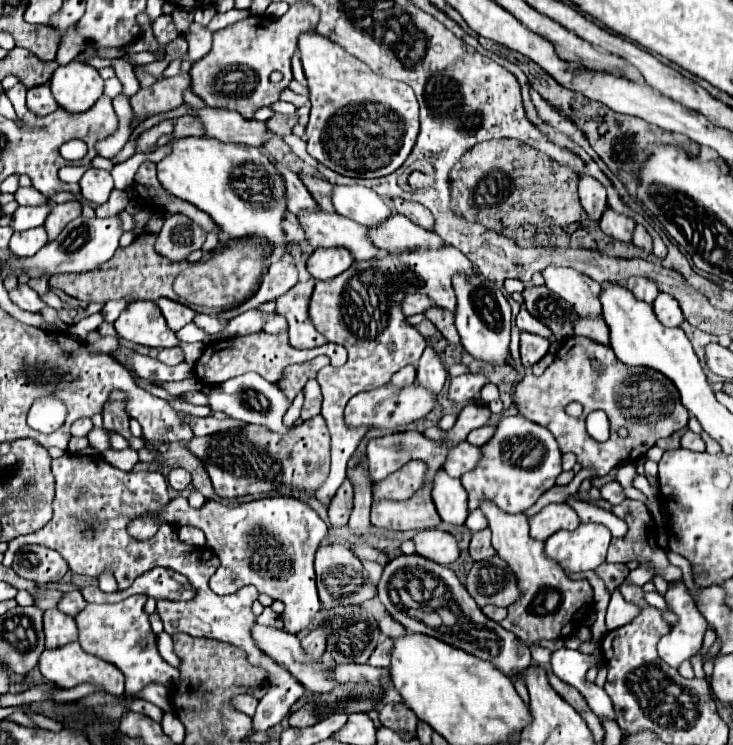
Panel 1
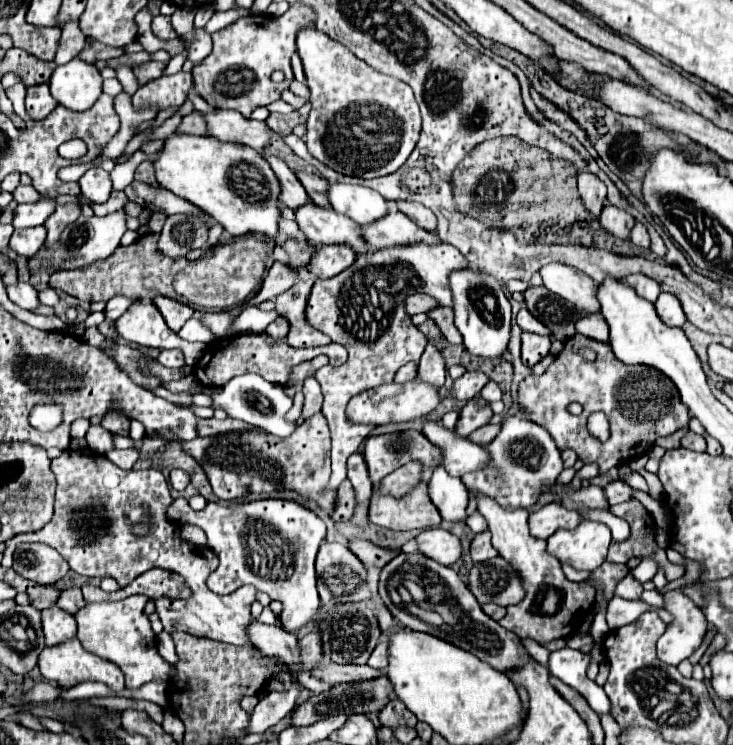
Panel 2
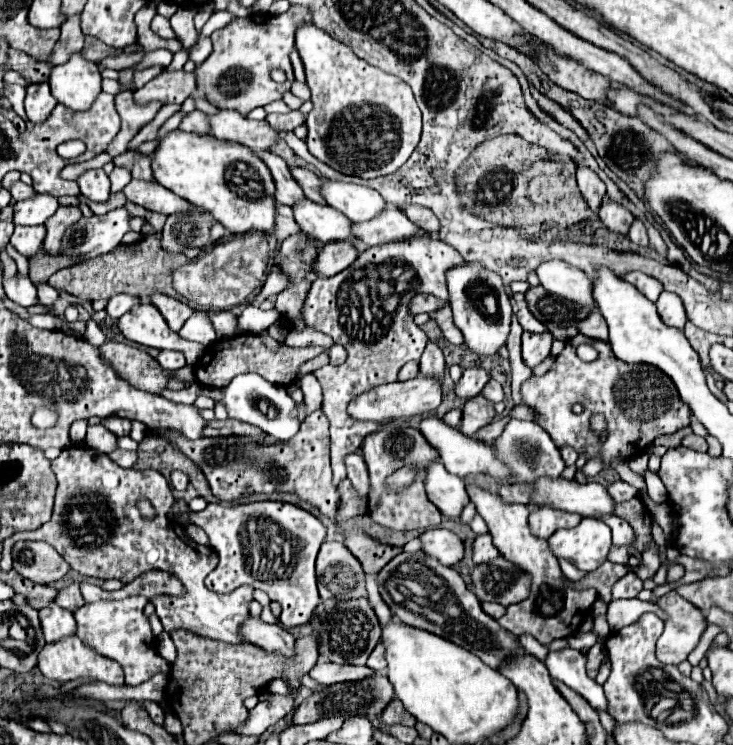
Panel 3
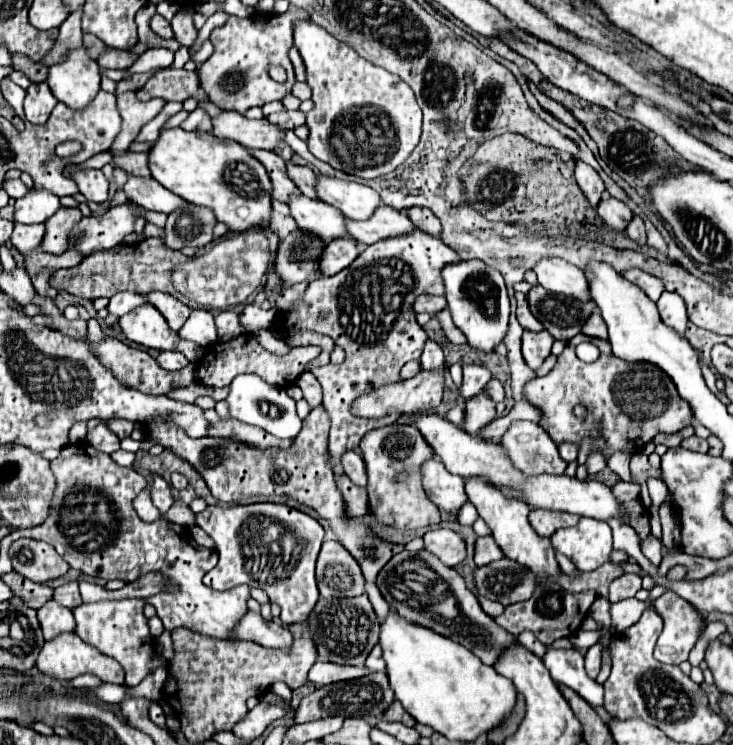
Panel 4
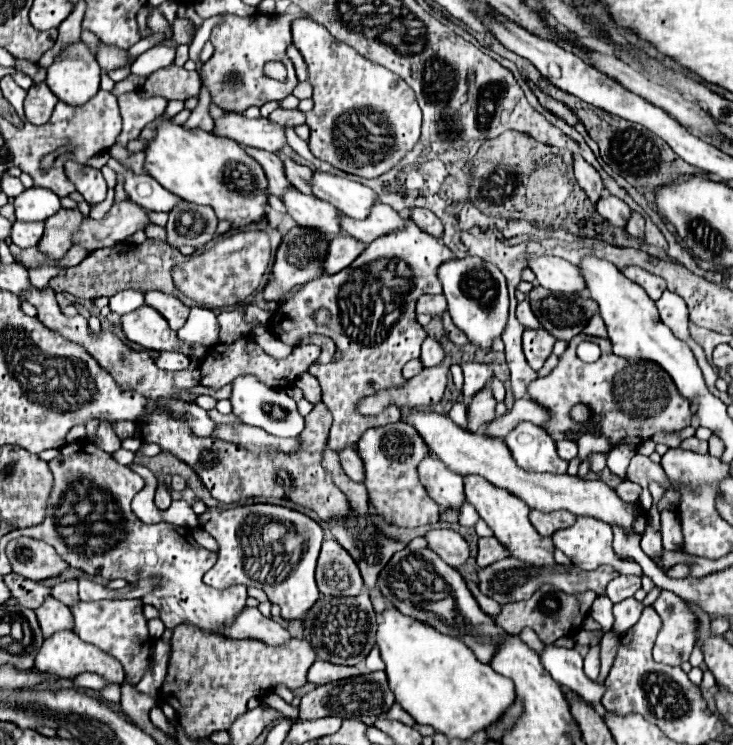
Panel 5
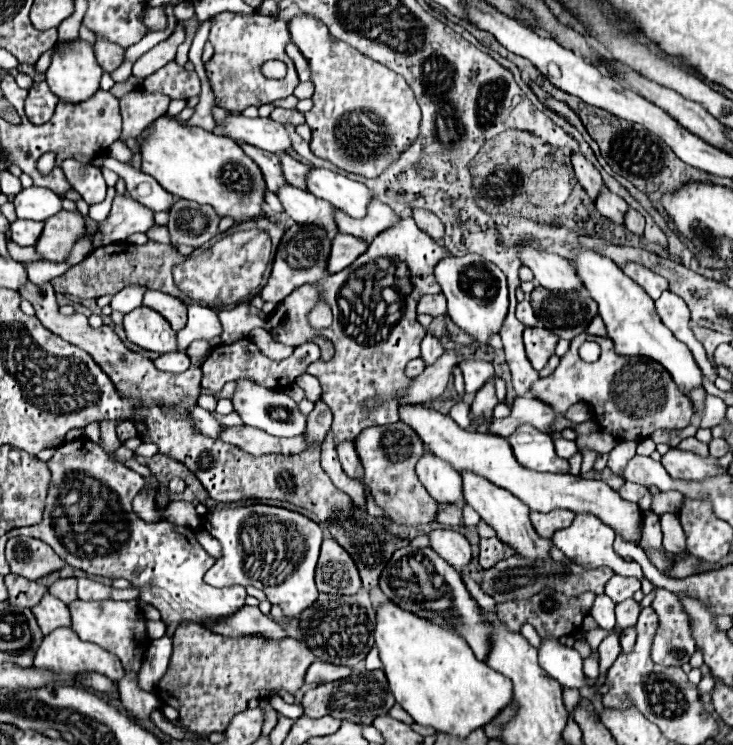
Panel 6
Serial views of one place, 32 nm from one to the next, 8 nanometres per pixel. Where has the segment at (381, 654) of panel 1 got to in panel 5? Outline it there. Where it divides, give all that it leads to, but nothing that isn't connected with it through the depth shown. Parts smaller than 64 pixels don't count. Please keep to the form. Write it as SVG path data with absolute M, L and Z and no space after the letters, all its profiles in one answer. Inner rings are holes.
M374 646L374 648L372 648L372 652L366 656L366 668L368 668L370 672L384 670L384 662L380 660L380 652L378 652L378 648L376 648L376 646Z

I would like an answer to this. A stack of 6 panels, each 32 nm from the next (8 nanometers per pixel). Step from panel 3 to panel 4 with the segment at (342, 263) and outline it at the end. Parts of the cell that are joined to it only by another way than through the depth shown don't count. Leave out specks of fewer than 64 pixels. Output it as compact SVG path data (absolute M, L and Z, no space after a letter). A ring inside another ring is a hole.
M352 238L332 240L326 246L324 256L320 258L320 274L322 276L334 276L336 272L348 268L362 252L362 246L354 242Z

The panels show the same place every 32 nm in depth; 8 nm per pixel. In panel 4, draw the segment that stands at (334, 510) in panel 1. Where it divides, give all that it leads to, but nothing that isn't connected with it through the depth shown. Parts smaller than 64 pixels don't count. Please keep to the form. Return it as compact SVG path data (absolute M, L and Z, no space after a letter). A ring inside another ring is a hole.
M344 474L340 478L336 478L336 486L344 494L346 516L364 516L364 514L368 514L368 496L366 496L364 488L358 488L356 484L352 484L350 478L344 476Z

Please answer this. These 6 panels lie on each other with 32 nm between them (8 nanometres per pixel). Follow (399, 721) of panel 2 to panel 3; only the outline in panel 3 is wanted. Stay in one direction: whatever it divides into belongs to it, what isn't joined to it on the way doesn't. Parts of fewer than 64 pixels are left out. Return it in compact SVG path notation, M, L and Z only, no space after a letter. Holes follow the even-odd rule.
M392 700L386 710L382 712L382 722L384 724L406 724L406 726L414 726L416 718L404 710L400 700Z

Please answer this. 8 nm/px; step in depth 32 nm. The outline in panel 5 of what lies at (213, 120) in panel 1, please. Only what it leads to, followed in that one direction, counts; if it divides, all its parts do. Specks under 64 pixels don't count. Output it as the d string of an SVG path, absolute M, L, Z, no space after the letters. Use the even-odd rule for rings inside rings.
M228 112L214 120L214 134L236 140L242 146L254 146L268 152L278 152L288 146L286 130L268 118L246 118L236 112Z

